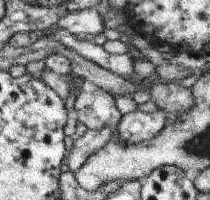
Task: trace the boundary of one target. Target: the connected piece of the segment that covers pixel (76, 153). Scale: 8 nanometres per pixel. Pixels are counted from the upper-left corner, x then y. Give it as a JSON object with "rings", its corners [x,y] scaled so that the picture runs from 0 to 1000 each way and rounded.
{"rings":[[[524,635],[486,640],[457,655],[452,645],[414,645],[390,680],[352,685],[348,735],[319,785],[305,790],[333,855],[352,865],[414,810],[414,795],[462,750],[476,745],[533,685],[533,645]]]}

